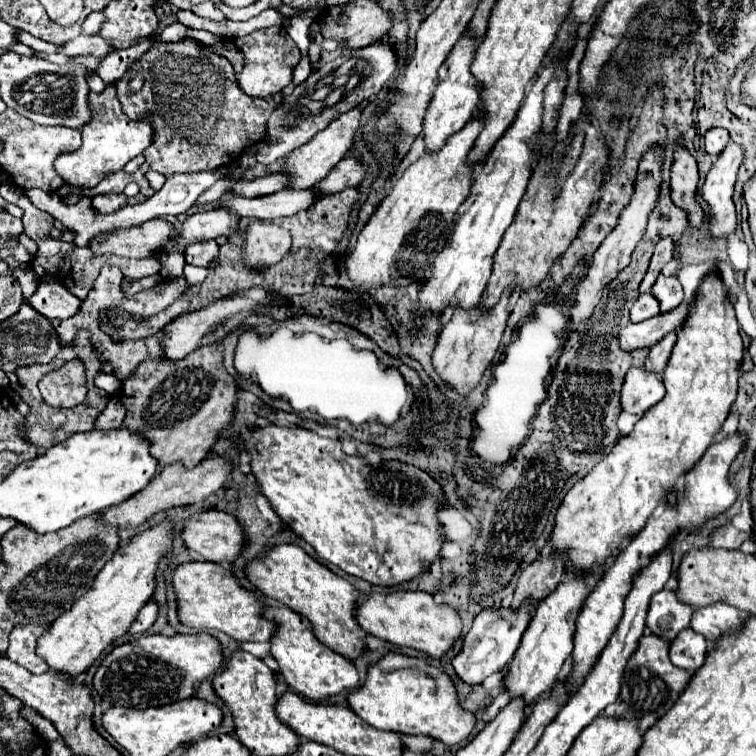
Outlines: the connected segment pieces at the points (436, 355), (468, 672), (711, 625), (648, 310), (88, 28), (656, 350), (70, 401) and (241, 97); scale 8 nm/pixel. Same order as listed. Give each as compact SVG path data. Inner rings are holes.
M505 290L505 294L501 294L501 300L489 310L481 306L473 306L473 310L461 310L461 306L455 306L451 320L441 330L437 348L433 352L433 366L439 372L441 380L445 380L461 396L467 396L479 384L485 368L491 364L499 348L509 318L509 298L511 290Z
M533 606L521 610L513 608L483 608L471 626L471 632L465 636L463 650L453 658L453 668L459 678L463 678L469 684L481 684L489 674L501 670L507 666L517 652L517 646L521 644L521 636L529 628L529 622L533 618Z
M709 604L703 608L697 608L693 612L691 618L691 628L699 634L703 634L709 642L717 642L717 638L725 632L725 630L737 630L743 622L743 614L737 612L733 606L729 604Z
M641 294L635 304L631 306L631 322L643 322L651 316L659 314L659 304L657 298L653 298L653 294Z
M103 12L89 14L89 16L85 18L85 22L83 22L83 28L81 28L81 32L83 32L85 36L99 36L103 22L105 22L105 14L103 14Z
M673 330L669 336L661 338L661 342L657 342L651 348L651 352L647 356L647 362L645 362L645 368L651 370L651 372L655 372L655 374L663 374L675 342L677 342L677 330Z
M75 360L75 368L63 366L61 370L49 372L39 382L41 396L55 408L73 408L87 398L87 374L83 360Z
M193 38L153 42L151 48L127 68L123 78L115 82L115 88L123 112L129 118L139 118L147 110L153 112L155 138L153 146L145 150L143 166L137 170L141 176L149 170L171 176L233 164L249 146L265 138L267 120L275 110L265 98L249 98L241 86L237 86L231 62ZM135 70L143 72L145 84L137 94L131 94L127 82Z

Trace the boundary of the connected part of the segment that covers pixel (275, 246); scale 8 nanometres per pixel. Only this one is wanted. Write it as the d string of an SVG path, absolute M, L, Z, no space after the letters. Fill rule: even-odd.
M251 222L243 246L245 266L271 266L291 248L291 234L269 222Z

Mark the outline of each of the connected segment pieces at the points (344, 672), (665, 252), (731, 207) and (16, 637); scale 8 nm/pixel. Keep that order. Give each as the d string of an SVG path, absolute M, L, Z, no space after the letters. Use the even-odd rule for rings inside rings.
M283 604L265 606L263 616L279 622L279 630L271 640L271 654L279 664L279 672L285 676L287 684L295 692L299 692L301 696L305 696L313 702L321 702L329 696L335 696L341 692L351 692L361 686L355 664L349 662L347 658L339 656L337 652L329 650L329 646L325 646L319 638L315 638L313 626L311 626L311 622L307 622L307 618L289 610Z
M671 236L669 238L663 238L655 246L655 254L653 254L651 264L649 264L649 270L647 270L647 274L645 274L645 278L643 278L641 286L639 286L639 292L649 292L653 288L653 282L657 280L661 268L673 258L673 252L675 252L675 242L673 242Z
M729 142L705 178L701 194L711 206L713 236L735 232L737 218L735 218L735 204L731 196L733 196L737 170L743 162L743 156L745 156L745 148L741 144Z
M43 622L43 624L17 624L13 628L11 634L11 642L9 648L5 652L5 656L11 662L21 664L25 670L29 670L31 674L45 674L49 672L49 664L37 656L35 646L37 646L37 638L41 638L43 632L49 630L51 624Z

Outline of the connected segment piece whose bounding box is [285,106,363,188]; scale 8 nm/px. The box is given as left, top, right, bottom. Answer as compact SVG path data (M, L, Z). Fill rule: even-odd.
M357 106L345 114L341 114L339 118L335 118L325 130L317 132L307 144L303 144L301 148L295 148L289 158L287 158L287 172L293 178L291 188L311 188L315 186L315 182L321 182L321 178L329 176L329 170L333 170L333 166L337 166L337 162L341 162L349 150L355 144L355 132L359 130L359 120L361 120L363 108Z

